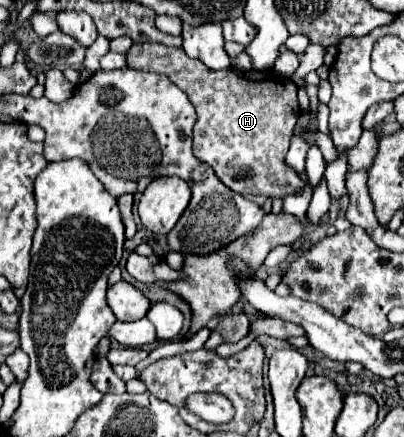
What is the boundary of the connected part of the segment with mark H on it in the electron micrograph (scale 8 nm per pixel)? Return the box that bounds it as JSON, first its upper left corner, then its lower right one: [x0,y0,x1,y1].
[126,42,304,198]

